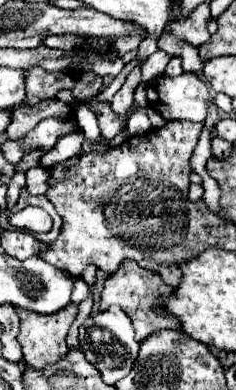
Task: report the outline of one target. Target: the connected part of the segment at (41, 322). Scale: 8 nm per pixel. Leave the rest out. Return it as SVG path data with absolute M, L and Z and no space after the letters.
M68 303L62 311L56 311L54 315L34 315L32 311L26 311L26 309L16 309L16 313L20 317L18 343L22 345L26 365L30 365L34 369L42 369L42 367L54 363L54 361L58 361L60 357L66 355L66 351L68 351L66 335L68 335L68 329L78 315L76 303Z

